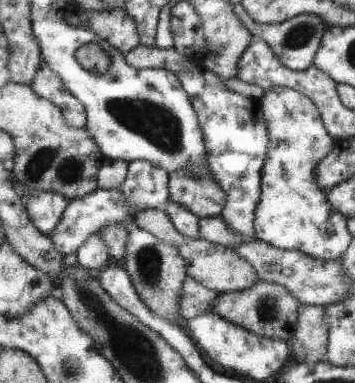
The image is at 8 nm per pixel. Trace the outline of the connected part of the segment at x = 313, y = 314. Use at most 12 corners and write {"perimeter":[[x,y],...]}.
{"perimeter":[[299,306],[292,334],[294,360],[325,360],[325,308]]}

